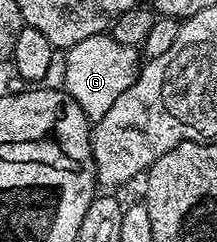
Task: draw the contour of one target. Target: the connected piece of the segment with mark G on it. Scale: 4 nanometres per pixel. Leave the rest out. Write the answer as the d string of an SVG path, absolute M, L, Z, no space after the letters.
M103 33L92 37L84 37L84 41L69 47L65 55L66 84L64 84L64 90L66 94L77 101L80 109L84 109L87 119L91 121L102 119L108 113L108 109L112 109L116 99L138 80L140 70L140 62L138 63L138 55L140 59L139 48L120 45L115 41L113 34Z

